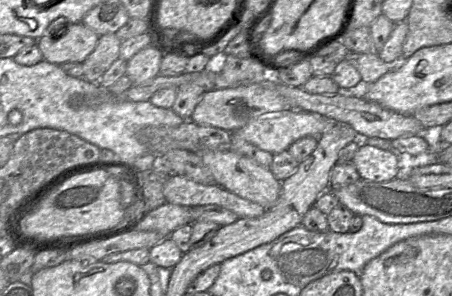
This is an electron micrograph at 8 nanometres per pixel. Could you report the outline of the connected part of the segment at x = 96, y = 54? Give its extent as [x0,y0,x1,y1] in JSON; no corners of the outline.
[83,33,122,82]

